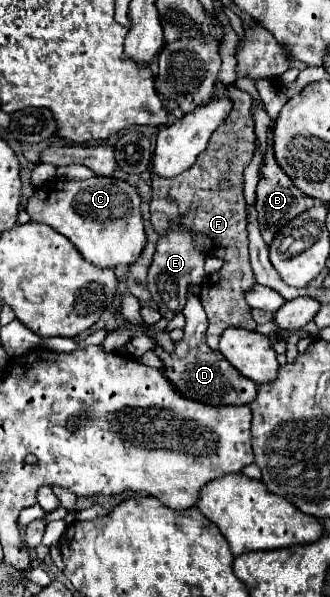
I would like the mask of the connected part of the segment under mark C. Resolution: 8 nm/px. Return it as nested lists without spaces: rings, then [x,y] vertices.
[[[93,177],[87,181],[77,179],[51,179],[37,187],[25,203],[31,221],[45,223],[57,233],[65,235],[85,257],[97,267],[131,265],[145,247],[145,229],[139,211],[141,199],[137,189],[127,181],[113,177]]]

